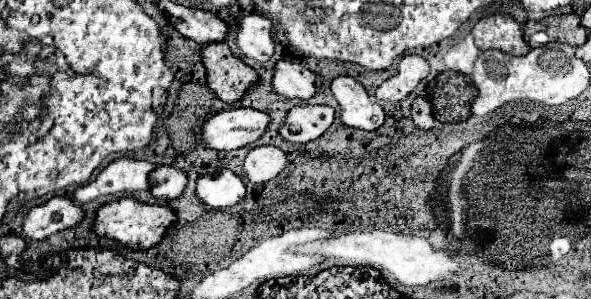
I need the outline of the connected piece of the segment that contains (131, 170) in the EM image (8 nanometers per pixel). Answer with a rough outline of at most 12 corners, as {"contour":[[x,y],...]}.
{"contour":[[110,162],[94,182],[74,192],[78,204],[98,196],[150,190],[156,164]]}

